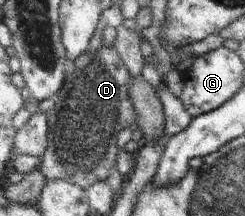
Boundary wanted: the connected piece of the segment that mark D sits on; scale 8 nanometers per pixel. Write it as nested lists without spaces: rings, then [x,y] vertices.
[[[102,44],[97,51],[84,50],[73,62],[74,71],[65,76],[57,94],[46,99],[54,101],[55,105],[44,113],[47,117],[48,145],[38,167],[47,180],[66,180],[85,190],[98,181],[105,182],[110,171],[116,168],[118,133],[134,121],[134,107],[129,96],[132,75],[125,69],[117,49],[106,44]]]

